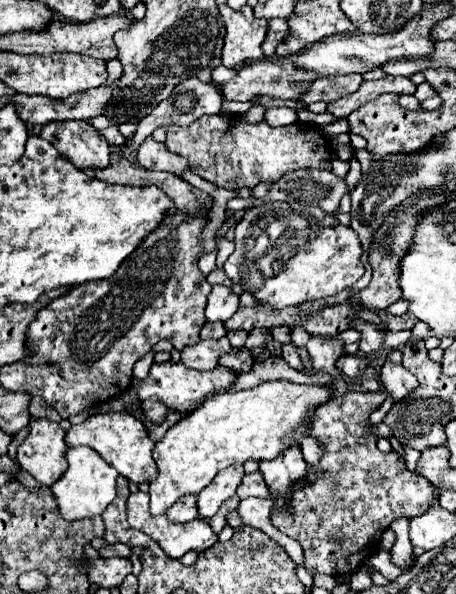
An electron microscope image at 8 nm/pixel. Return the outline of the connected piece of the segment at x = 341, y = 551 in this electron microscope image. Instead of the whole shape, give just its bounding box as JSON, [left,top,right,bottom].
[274,392,436,576]

